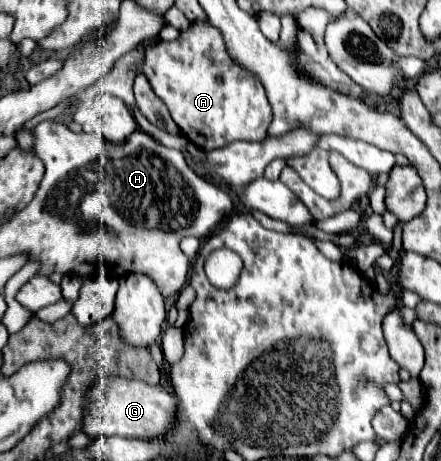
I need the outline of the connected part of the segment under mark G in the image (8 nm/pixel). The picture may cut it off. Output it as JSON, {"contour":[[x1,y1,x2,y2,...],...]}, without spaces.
{"contour":[[100,376,96,388,90,390,88,414,84,418,84,432,88,436,122,436,122,438,136,438,136,440,160,440,164,438,174,426,178,402,176,396,148,384,140,384,136,380,120,380,110,376]]}

